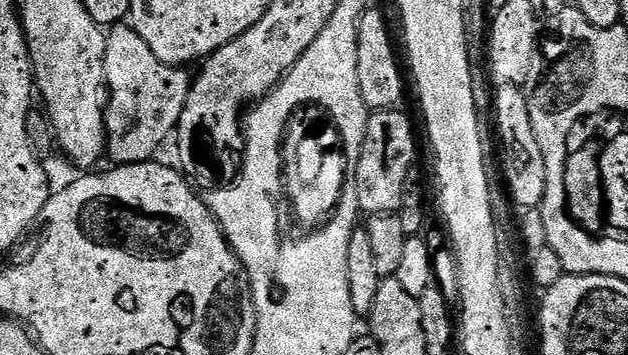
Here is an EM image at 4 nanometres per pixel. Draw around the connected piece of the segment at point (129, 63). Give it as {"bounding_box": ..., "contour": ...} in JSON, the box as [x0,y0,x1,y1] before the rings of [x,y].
{"bounding_box":[105,22,191,166],"contour":[[[122,22],[112,25],[108,29],[105,37],[105,83],[109,86],[109,105],[105,111],[105,143],[107,145],[108,159],[113,159],[114,165],[120,166],[122,164],[144,164],[152,161],[153,156],[161,148],[161,143],[165,139],[172,137],[177,131],[177,123],[181,120],[183,114],[183,106],[187,102],[187,94],[189,93],[189,85],[191,83],[191,76],[184,67],[175,64],[164,64],[159,62],[159,58],[155,58],[155,54],[151,54],[151,46],[147,46],[147,42],[143,42],[143,38],[139,38],[139,34],[128,23]]]}

